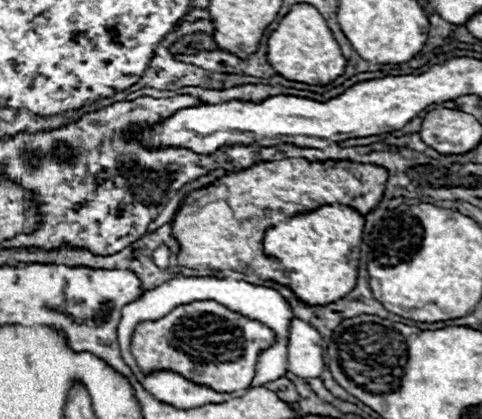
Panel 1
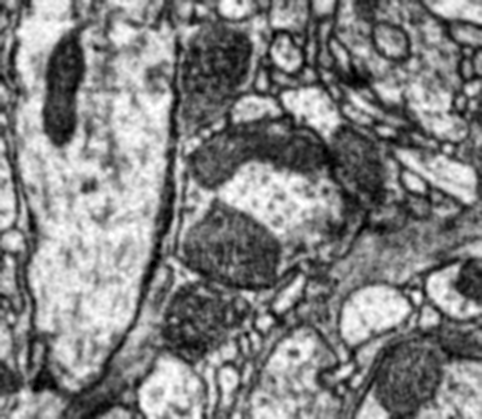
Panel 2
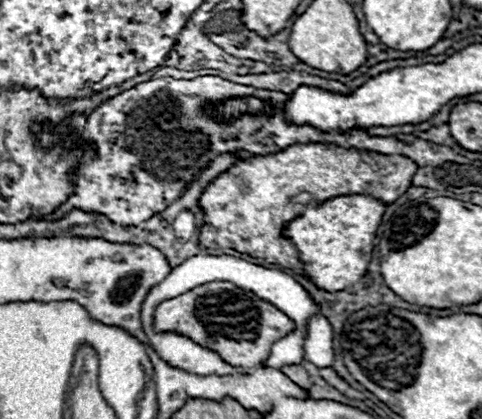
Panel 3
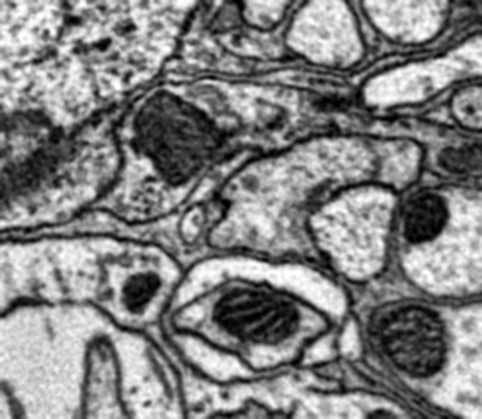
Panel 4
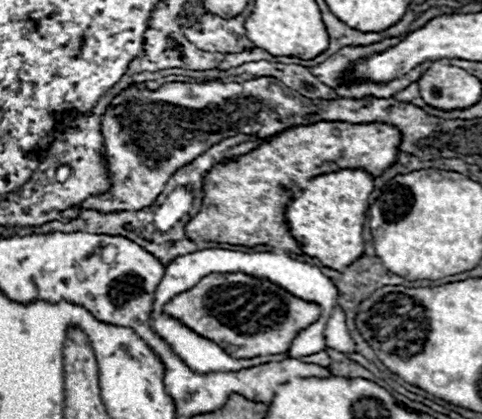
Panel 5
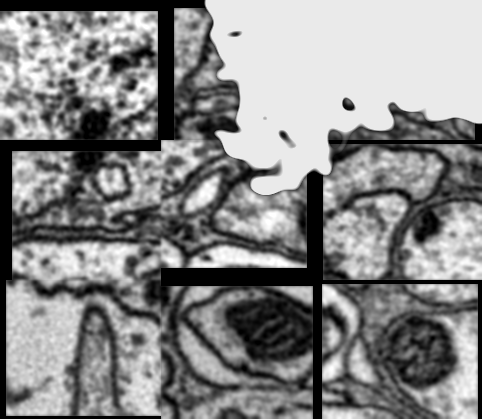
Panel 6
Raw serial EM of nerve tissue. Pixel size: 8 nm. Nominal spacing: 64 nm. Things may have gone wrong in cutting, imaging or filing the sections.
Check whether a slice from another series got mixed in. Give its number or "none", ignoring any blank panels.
2

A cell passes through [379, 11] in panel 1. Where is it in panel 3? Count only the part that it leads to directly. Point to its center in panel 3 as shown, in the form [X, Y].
[406, 6]

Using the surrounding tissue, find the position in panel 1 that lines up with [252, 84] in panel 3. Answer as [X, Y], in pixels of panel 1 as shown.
[230, 100]

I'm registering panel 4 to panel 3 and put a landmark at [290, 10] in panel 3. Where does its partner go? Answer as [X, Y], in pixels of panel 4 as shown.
[285, 6]

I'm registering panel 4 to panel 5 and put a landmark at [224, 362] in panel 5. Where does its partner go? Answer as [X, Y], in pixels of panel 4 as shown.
[244, 368]

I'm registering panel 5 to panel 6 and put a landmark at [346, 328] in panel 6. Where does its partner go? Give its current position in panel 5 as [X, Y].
[332, 302]

